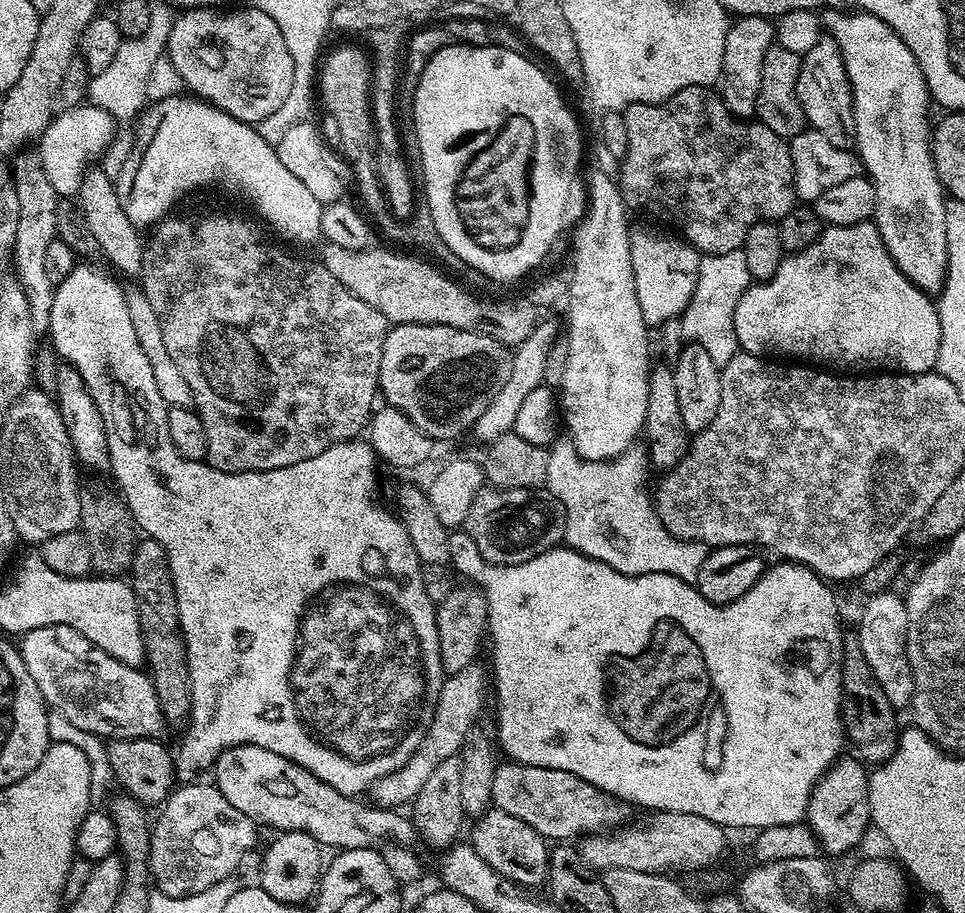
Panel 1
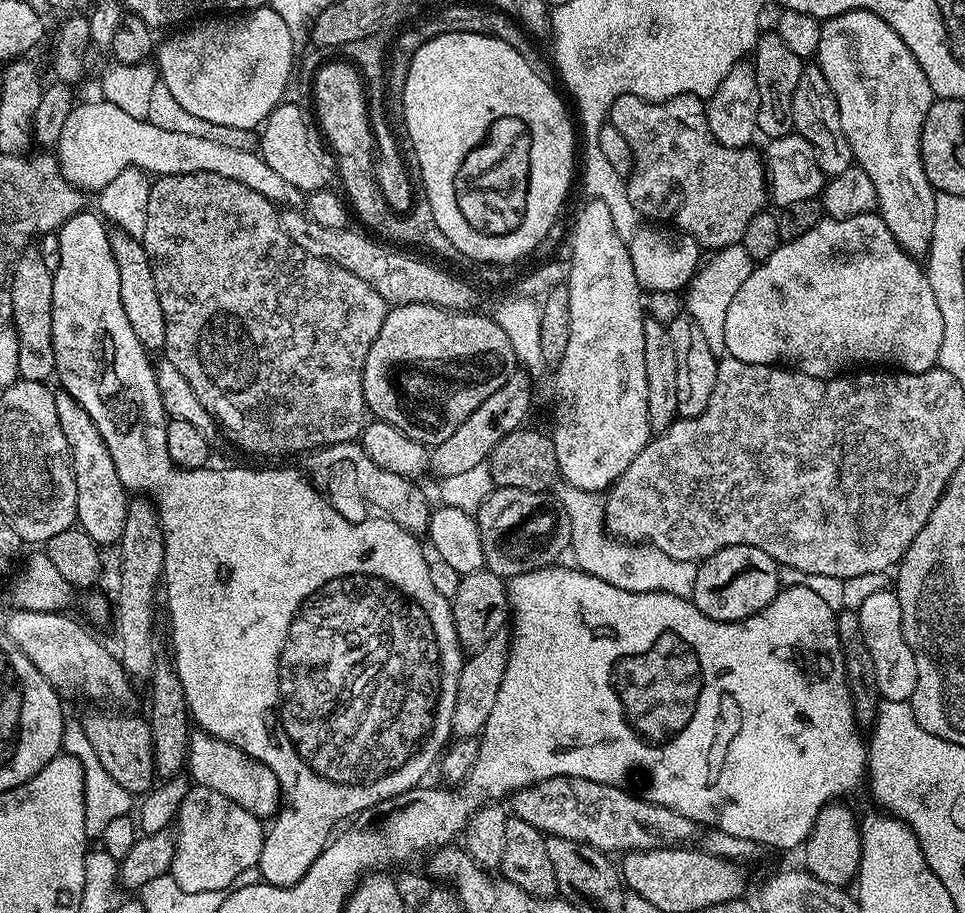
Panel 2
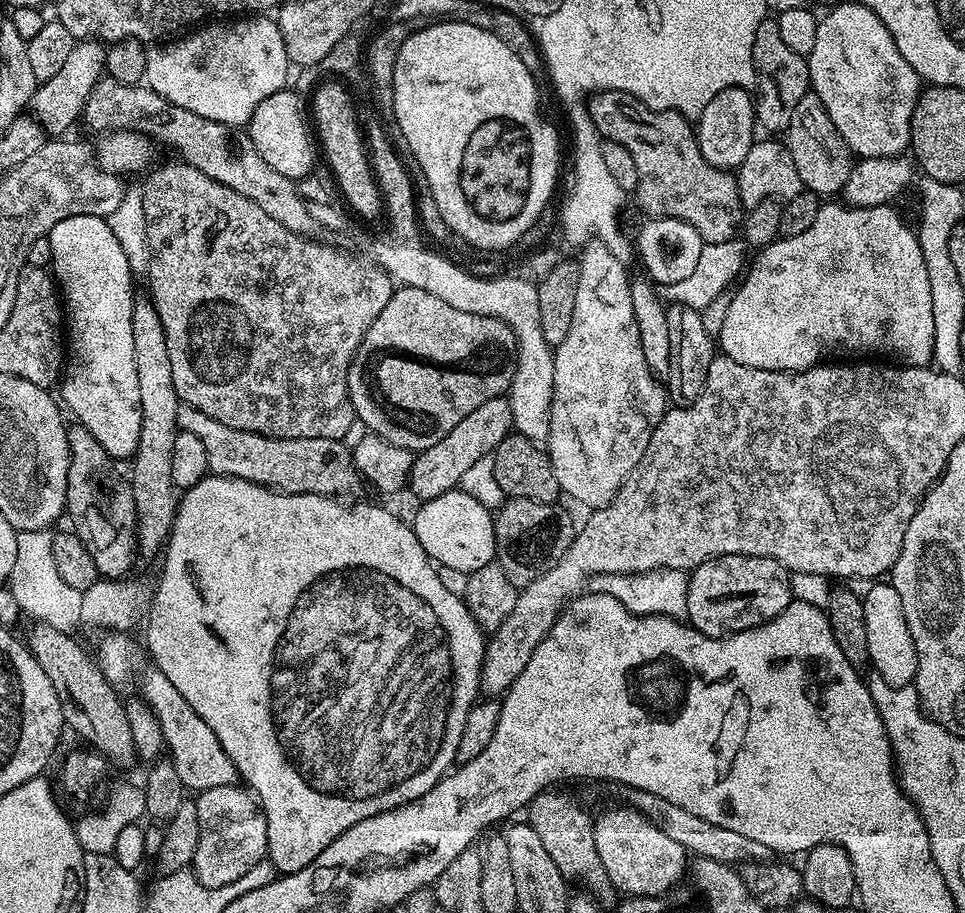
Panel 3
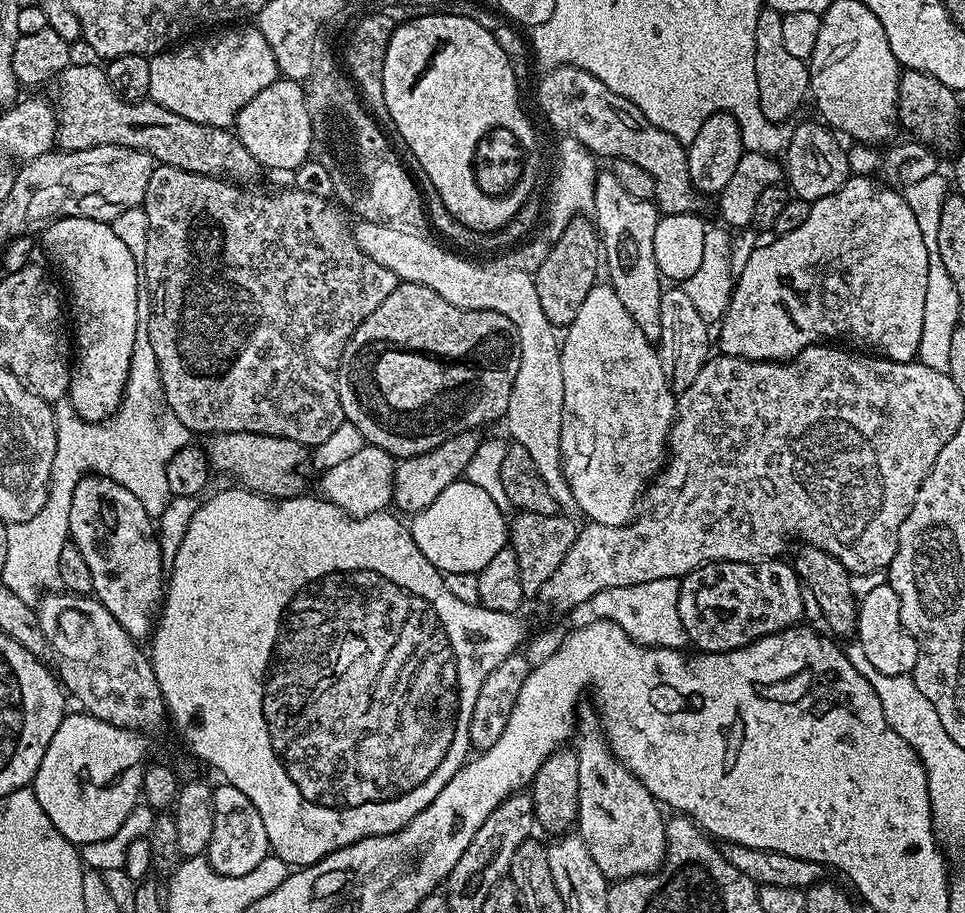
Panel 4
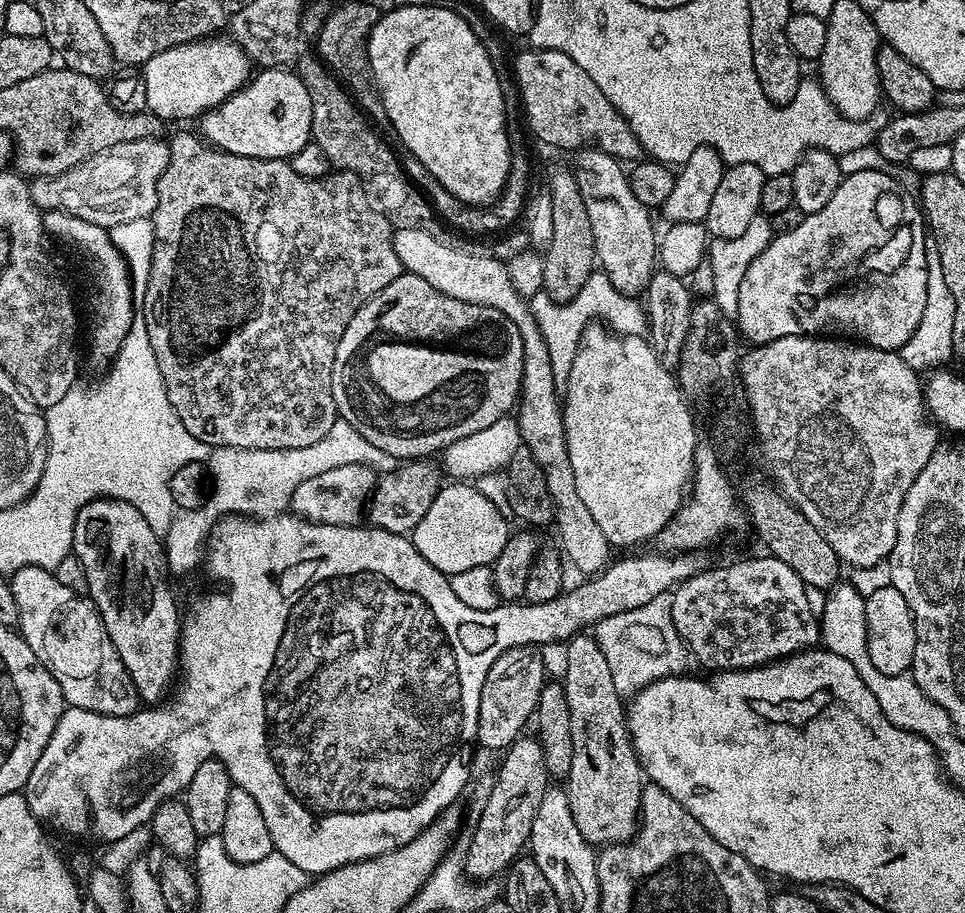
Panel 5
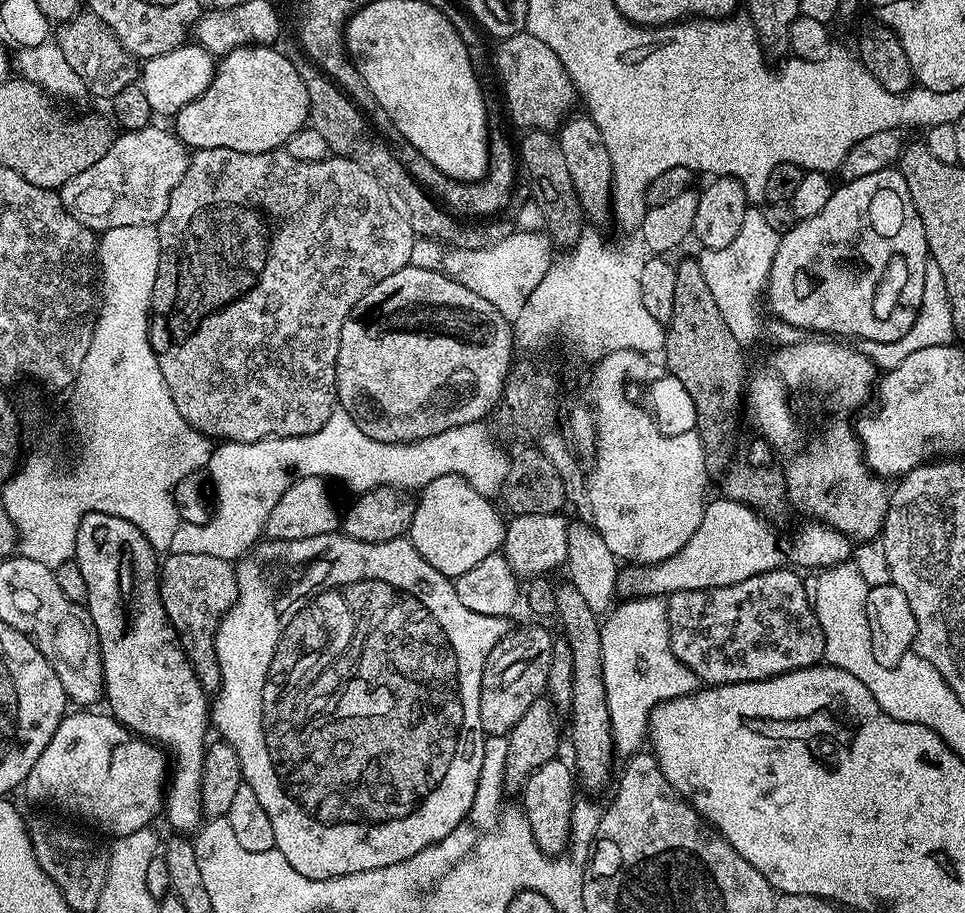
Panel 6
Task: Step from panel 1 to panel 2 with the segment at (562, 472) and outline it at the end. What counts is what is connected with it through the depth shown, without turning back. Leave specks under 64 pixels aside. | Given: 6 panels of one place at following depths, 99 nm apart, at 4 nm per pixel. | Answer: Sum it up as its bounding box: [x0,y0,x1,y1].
[562,484,697,597]

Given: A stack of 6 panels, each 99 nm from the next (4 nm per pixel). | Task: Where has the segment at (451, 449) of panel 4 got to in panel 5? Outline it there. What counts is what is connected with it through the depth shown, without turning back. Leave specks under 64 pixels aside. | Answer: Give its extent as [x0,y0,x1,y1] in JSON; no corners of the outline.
[366,458,442,536]

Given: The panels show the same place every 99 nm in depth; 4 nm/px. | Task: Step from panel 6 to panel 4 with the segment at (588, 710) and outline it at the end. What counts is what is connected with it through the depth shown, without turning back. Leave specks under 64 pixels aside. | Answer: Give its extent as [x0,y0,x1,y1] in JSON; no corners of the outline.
[574,715,668,882]

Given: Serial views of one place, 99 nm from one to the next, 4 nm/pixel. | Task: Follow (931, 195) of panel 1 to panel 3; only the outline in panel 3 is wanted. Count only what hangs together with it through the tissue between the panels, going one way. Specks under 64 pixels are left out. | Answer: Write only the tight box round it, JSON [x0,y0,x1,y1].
[806,2,920,157]

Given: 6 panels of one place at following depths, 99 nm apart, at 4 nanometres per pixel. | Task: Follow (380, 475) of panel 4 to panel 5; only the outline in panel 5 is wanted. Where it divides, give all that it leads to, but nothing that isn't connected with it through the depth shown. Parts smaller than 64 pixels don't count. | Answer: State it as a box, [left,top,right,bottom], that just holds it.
[290,464,377,526]

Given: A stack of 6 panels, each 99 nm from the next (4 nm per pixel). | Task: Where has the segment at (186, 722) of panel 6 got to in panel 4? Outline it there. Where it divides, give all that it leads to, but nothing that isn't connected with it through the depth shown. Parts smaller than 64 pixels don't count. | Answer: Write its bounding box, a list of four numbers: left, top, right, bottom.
[70,474,166,642]

